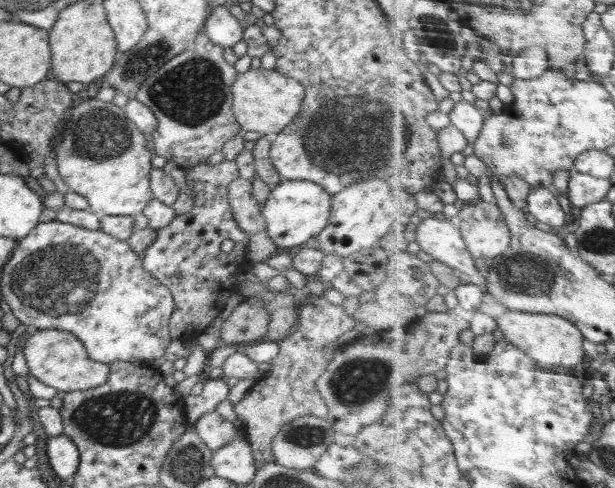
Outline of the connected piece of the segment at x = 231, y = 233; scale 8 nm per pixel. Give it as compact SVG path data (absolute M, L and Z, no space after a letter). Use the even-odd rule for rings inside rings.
M224 160L215 165L204 162L184 169L186 184L190 186L195 196L192 208L189 213L176 215L167 227L157 230L156 240L154 244L150 244L141 262L146 272L154 276L154 279L172 294L175 308L169 323L169 332L173 339L182 339L186 342L196 339L219 318L219 311L226 304L226 300L238 292L239 287L235 283L238 273L245 273L253 265L246 257L249 236L237 225L229 205L229 184L239 177L235 161ZM224 240L234 241L234 249L222 252L220 246Z

